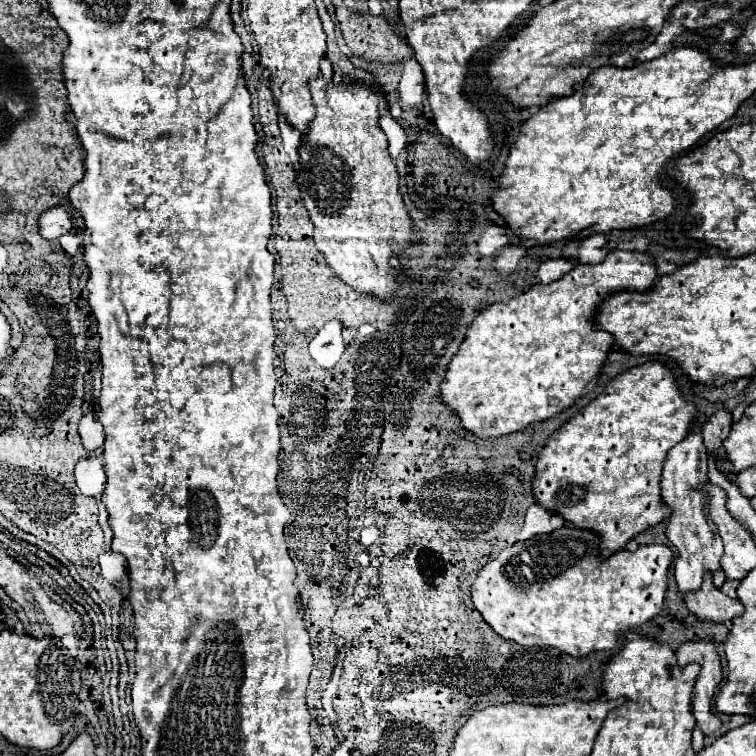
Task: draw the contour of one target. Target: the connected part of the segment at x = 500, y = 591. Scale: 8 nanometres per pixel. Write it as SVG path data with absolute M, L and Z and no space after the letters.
M565 525L553 533L537 535L503 549L479 571L479 577L471 587L473 605L495 633L523 647L555 647L573 657L613 649L619 643L619 637L637 631L661 613L669 581L667 573L675 555L667 545L643 545L637 551L617 551L615 555L601 559L599 541L599 533Z

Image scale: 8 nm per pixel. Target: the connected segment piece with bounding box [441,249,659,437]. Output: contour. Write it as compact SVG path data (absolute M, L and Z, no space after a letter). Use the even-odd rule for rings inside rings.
M609 251L605 261L597 265L577 263L567 275L549 285L533 285L527 293L507 303L495 303L481 311L469 325L465 341L453 355L445 381L441 383L441 399L461 417L467 431L479 437L499 437L525 429L535 421L545 421L571 407L585 387L601 375L615 339L611 333L597 329L595 313L599 305L619 291L649 291L657 283L655 259L641 251Z

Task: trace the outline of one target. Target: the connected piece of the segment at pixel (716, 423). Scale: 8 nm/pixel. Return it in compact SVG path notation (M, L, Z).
M719 411L705 423L703 441L707 447L707 455L711 455L715 459L717 469L725 475L725 479L735 481L737 473L733 471L733 465L729 465L725 461L725 447L723 447L723 439L729 435L729 431L731 431L731 413Z

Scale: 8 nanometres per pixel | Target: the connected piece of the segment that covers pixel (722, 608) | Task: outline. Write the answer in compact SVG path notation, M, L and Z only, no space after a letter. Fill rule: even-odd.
M705 575L703 585L697 593L685 595L685 603L689 611L701 619L701 621L713 621L713 623L725 623L743 613L743 605L725 593L721 593L713 585L713 577Z

